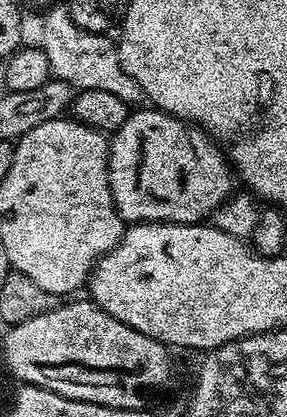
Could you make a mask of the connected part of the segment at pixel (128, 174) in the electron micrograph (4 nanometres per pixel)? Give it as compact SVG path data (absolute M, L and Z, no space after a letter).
M151 106L145 107L145 112L133 111L122 122L122 126L117 132L111 133L108 146L108 181L112 197L116 203L116 209L120 211L120 217L129 225L133 224L199 224L207 221L213 212L218 210L220 204L226 203L228 197L233 195L232 180L234 181L234 169L224 156L220 153L220 148L215 139L209 136L203 128L196 127L195 124L185 123L177 116L171 116L165 112L159 111Z

